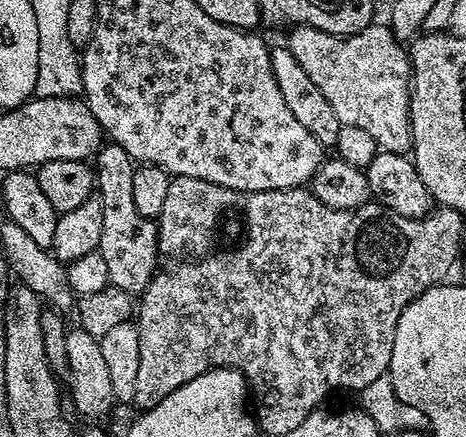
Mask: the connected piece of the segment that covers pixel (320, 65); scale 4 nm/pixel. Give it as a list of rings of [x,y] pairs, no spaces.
[[[372,24],[356,34],[326,34],[312,26],[296,26],[285,42],[286,49],[297,56],[297,64],[309,72],[309,80],[317,84],[321,96],[329,100],[337,112],[340,127],[352,126],[368,134],[382,152],[407,154],[411,150],[411,56],[408,47],[396,38],[390,25]]]

